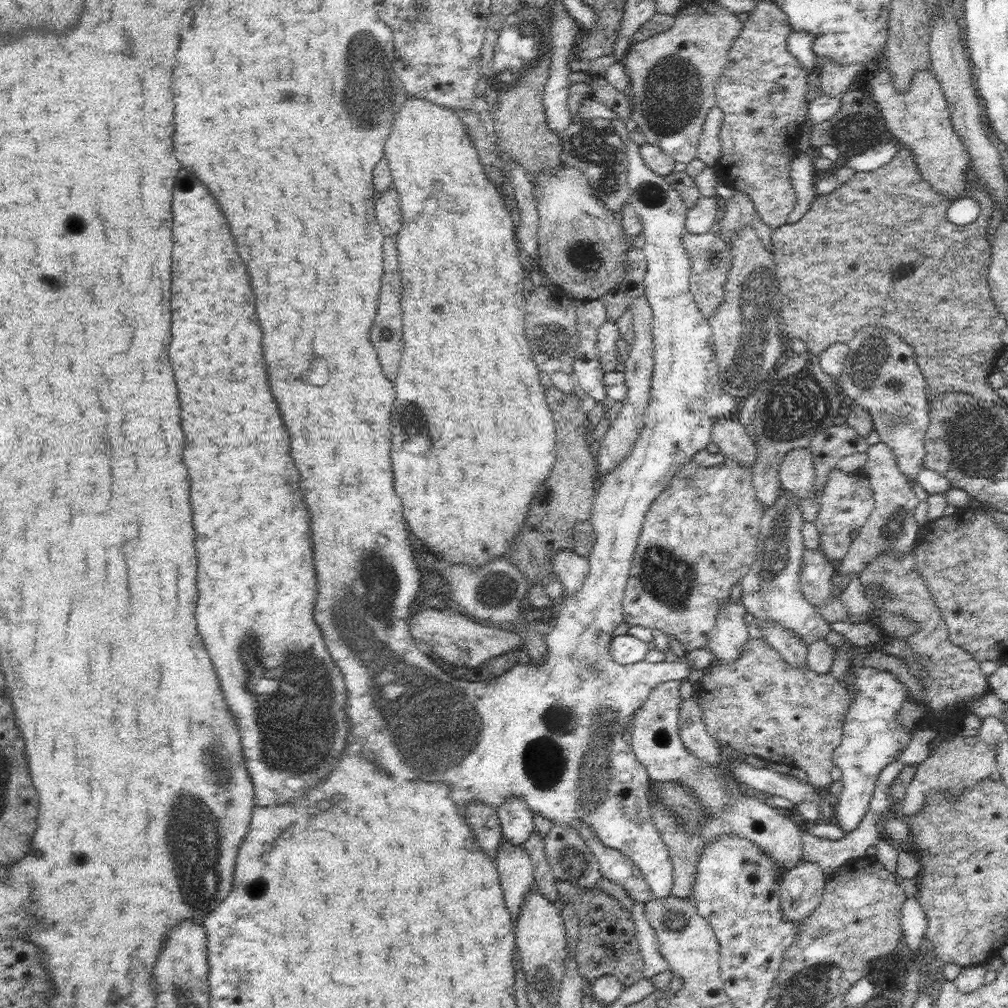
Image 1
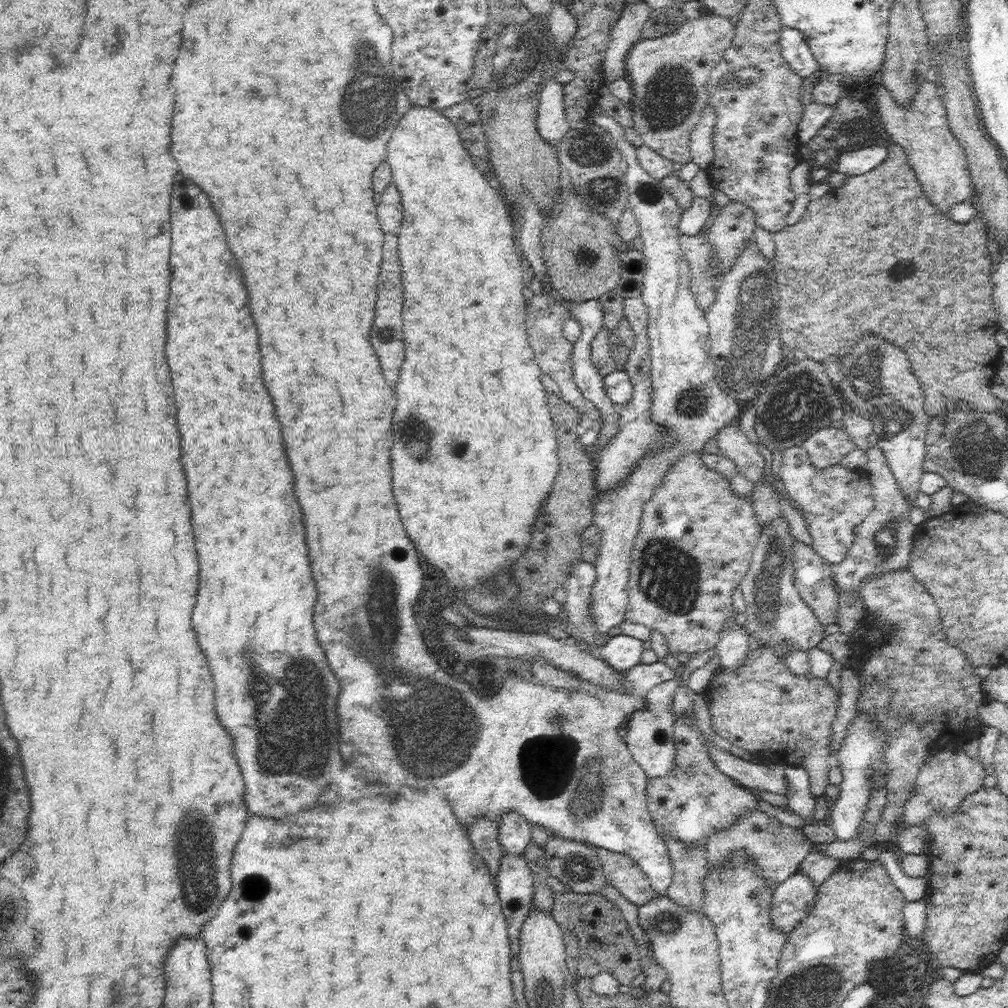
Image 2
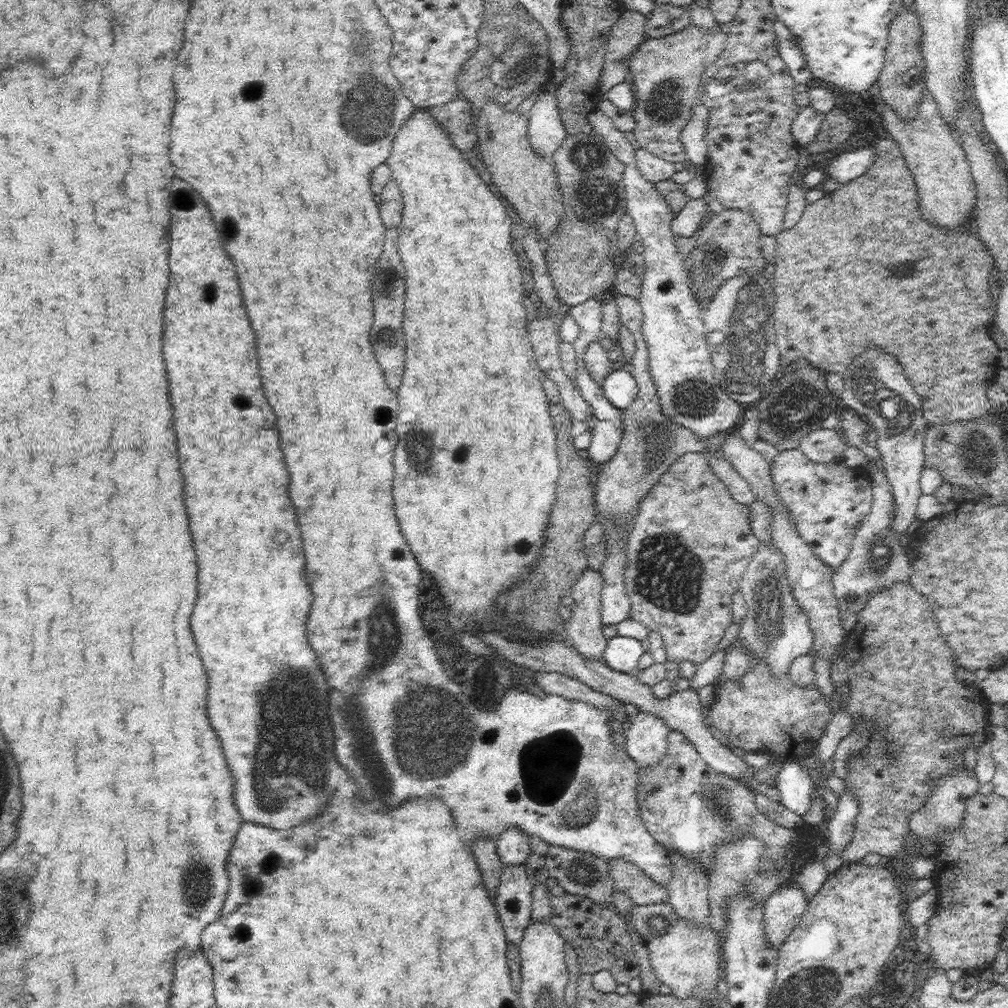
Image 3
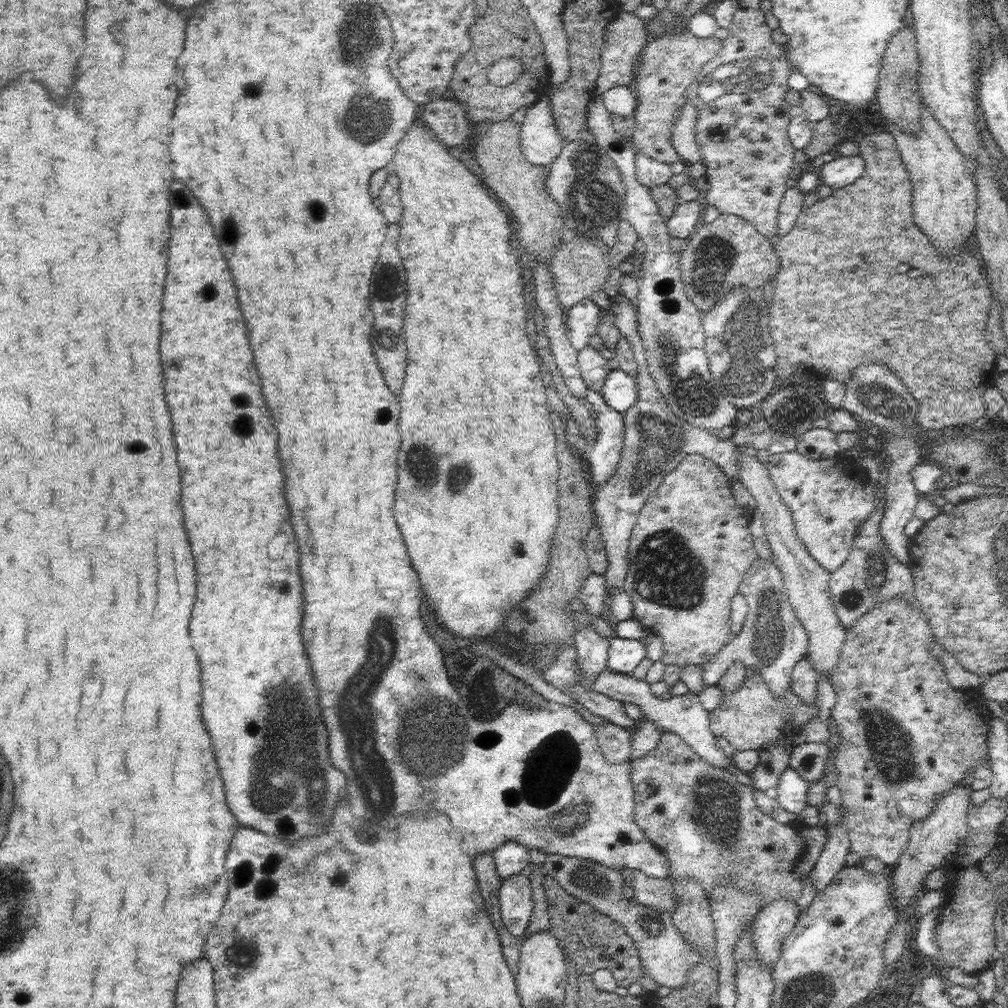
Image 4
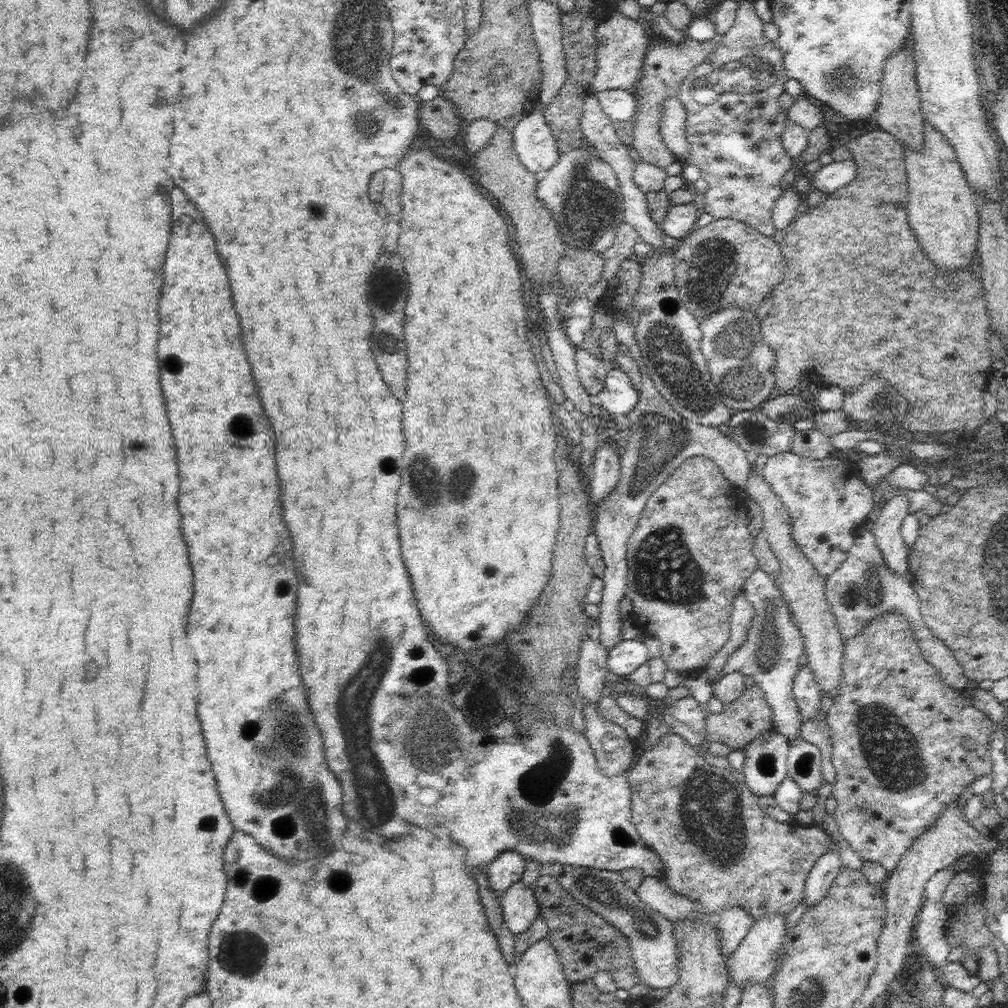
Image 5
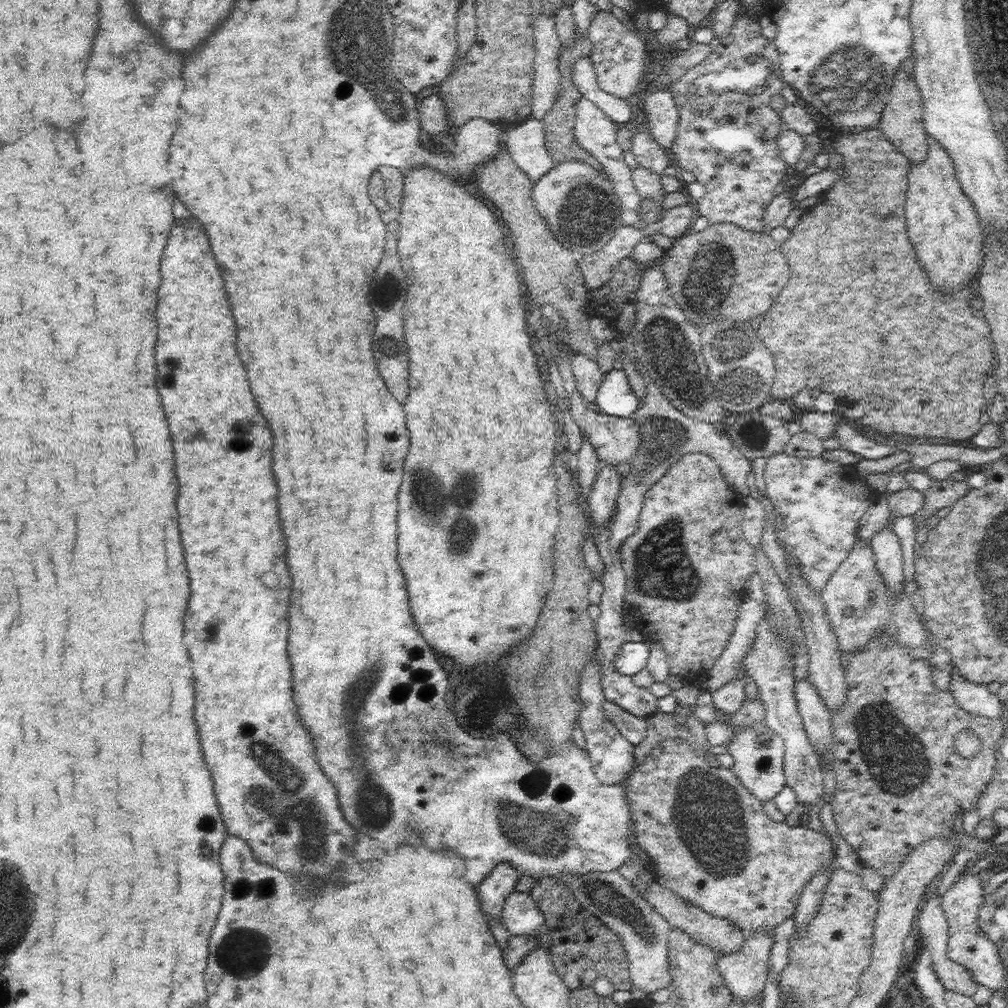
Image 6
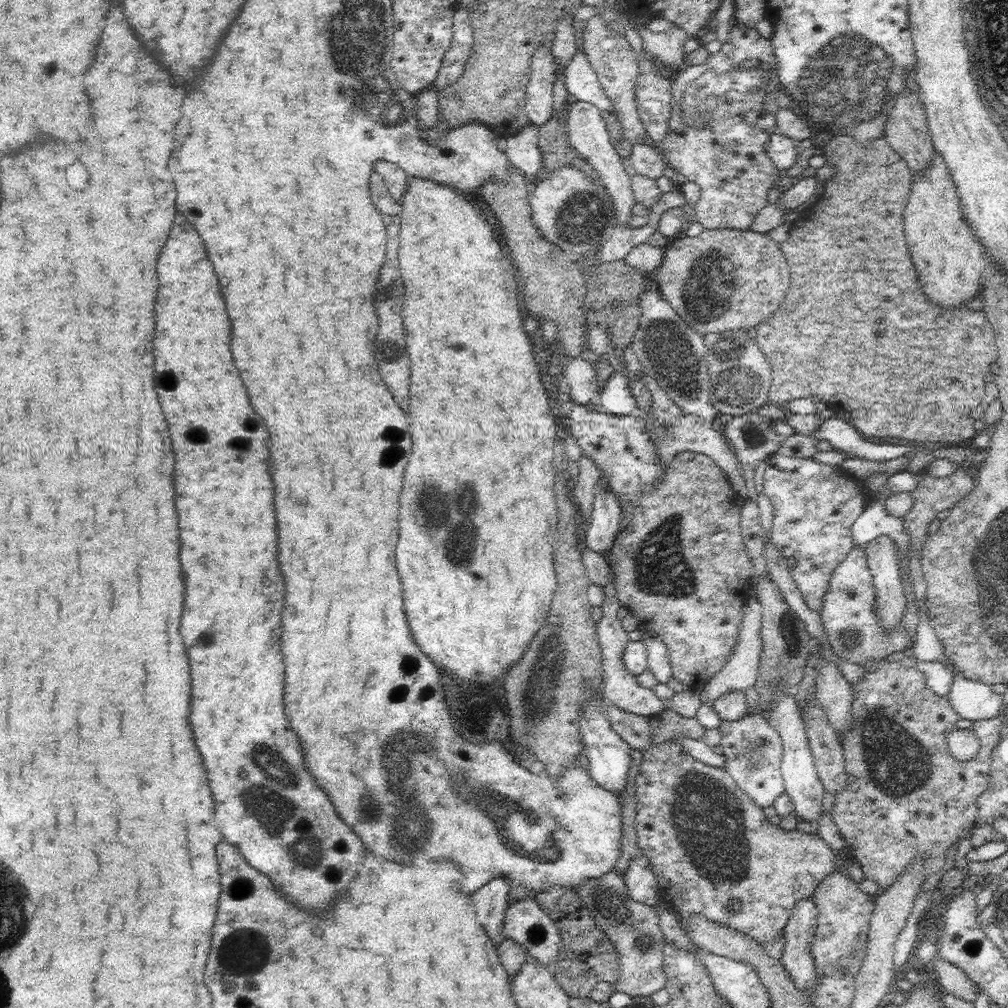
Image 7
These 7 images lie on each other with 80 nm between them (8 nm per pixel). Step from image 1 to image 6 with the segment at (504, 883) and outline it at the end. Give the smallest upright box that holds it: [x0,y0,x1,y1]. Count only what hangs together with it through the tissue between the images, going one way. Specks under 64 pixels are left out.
[501,890,552,950]

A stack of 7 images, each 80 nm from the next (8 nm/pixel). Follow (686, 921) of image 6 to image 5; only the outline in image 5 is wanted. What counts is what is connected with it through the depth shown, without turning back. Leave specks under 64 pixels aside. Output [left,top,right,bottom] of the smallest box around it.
[635,874,700,921]

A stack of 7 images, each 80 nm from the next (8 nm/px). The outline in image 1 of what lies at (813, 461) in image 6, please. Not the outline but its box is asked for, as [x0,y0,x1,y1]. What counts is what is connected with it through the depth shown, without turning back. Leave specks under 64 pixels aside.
[779,447,875,563]

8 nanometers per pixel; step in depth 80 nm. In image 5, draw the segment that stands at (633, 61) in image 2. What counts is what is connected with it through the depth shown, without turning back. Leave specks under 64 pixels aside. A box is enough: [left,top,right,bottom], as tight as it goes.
[632,37,717,168]

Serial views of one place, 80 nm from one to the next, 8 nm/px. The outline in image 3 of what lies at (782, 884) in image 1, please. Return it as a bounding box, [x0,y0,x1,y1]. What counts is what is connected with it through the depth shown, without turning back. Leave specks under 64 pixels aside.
[763,882,807,950]

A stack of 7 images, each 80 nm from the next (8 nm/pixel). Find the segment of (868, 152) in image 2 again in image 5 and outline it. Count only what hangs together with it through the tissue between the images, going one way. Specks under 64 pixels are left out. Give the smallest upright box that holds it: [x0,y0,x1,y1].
[810,159,856,194]

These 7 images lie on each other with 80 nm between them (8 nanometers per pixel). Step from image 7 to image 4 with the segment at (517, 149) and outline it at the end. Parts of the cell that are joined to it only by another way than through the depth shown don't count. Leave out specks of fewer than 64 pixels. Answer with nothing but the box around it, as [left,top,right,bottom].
[520,94,565,168]

